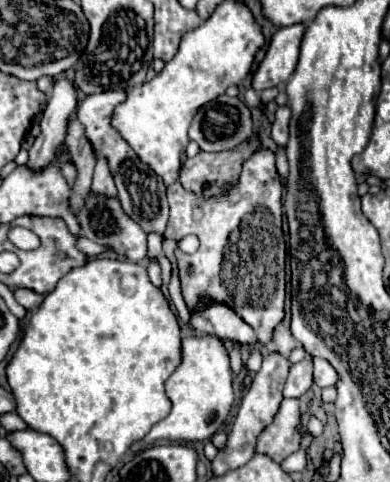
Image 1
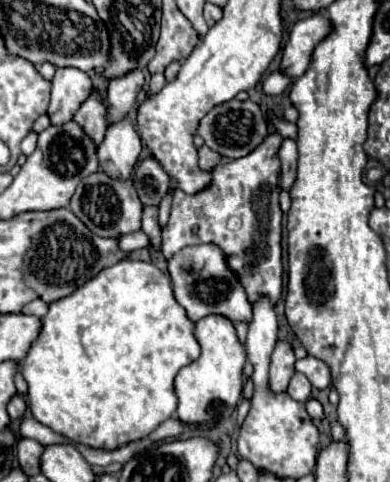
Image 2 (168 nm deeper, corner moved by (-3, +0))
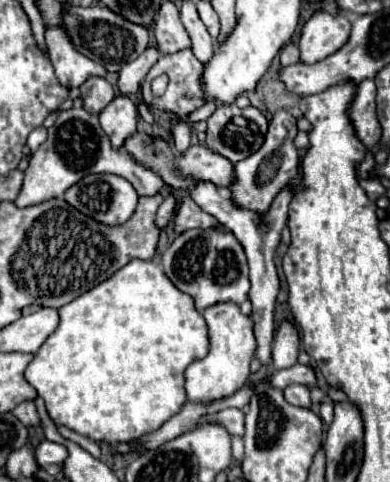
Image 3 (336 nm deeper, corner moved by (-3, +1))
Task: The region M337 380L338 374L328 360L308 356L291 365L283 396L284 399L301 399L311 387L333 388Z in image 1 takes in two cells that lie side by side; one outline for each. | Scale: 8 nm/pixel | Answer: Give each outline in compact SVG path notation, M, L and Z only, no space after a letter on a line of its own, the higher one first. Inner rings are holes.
M308 356L291 365L284 384L284 399L301 399L314 386L313 364L311 357Z
M311 357L311 361L314 385L320 390L327 387L333 388L338 380L338 374L331 363L320 357Z

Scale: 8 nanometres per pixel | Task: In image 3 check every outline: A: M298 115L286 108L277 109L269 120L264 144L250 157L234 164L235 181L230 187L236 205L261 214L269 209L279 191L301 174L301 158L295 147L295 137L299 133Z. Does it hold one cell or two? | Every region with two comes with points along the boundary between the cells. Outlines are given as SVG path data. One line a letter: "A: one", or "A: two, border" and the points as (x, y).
A: one

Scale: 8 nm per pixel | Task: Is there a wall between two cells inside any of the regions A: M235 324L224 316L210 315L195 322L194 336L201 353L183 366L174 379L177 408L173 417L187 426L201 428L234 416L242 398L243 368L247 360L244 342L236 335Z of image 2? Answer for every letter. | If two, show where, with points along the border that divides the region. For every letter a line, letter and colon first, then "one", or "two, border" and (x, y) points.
A: one

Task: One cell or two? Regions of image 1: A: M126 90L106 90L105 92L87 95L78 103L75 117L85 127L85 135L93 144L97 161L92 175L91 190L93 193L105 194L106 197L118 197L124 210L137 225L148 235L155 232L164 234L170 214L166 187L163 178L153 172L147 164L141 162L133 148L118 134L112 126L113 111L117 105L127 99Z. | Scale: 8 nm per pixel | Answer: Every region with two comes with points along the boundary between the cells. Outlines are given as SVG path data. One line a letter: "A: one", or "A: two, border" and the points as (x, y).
A: two, border (98, 157), (102, 156), (107, 162), (118, 196)

